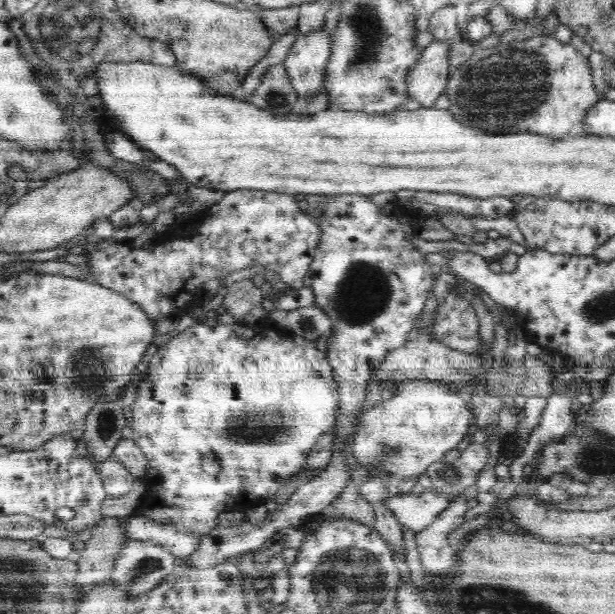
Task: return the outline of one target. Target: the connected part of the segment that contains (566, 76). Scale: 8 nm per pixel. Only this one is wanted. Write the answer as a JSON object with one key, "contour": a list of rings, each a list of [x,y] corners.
{"contour":[[[545,34],[521,41],[499,42],[491,48],[475,48],[469,60],[450,71],[446,91],[450,100],[448,110],[465,126],[493,134],[535,132],[555,139],[563,139],[574,133],[589,108],[599,101],[590,59],[581,55],[570,43],[561,43]]]}

